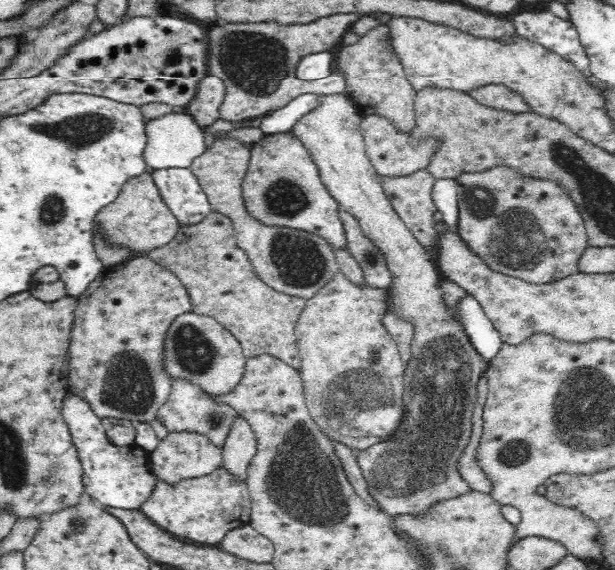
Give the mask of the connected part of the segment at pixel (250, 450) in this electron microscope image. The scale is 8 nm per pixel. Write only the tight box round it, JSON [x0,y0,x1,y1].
[221,417,257,482]

